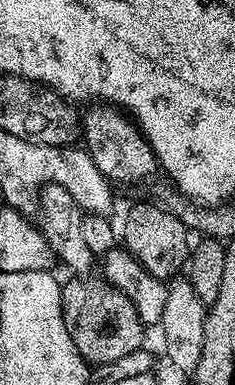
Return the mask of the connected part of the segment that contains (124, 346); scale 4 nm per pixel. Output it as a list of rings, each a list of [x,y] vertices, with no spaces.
[[[73,276],[70,282],[67,281],[61,288],[61,311],[63,312],[63,324],[67,324],[67,332],[79,348],[79,352],[84,356],[85,361],[93,366],[111,364],[115,360],[120,360],[130,352],[142,349],[145,343],[146,323],[142,322],[139,312],[135,312],[135,304],[123,296],[115,287],[104,279],[93,278],[94,276]]]

